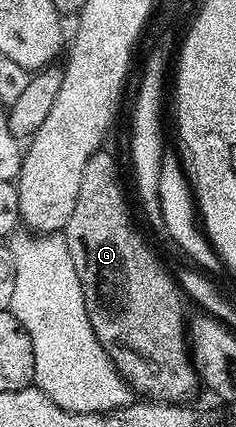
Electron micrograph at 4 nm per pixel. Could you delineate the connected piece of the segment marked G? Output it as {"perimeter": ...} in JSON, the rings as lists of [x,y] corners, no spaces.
{"perimeter":[[[96,151],[83,167],[75,206],[63,232],[67,253],[71,253],[75,273],[79,273],[79,285],[83,285],[83,301],[87,317],[91,321],[91,329],[95,329],[95,337],[99,337],[117,372],[129,382],[130,388],[138,396],[155,403],[181,405],[199,387],[199,376],[191,362],[191,352],[187,346],[187,314],[185,315],[185,307],[181,304],[183,295],[174,276],[169,276],[161,268],[152,249],[141,240],[140,233],[136,231],[121,187],[117,163],[107,151]]]}

